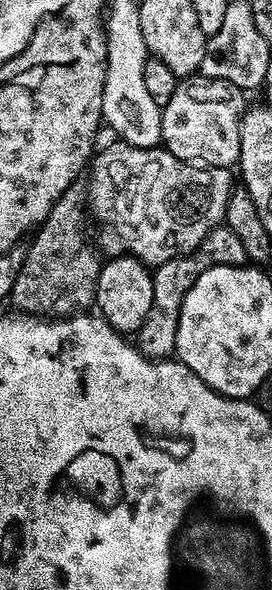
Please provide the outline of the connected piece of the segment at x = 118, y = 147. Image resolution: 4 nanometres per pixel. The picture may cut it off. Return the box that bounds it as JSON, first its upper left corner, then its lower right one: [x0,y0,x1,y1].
[86,143,234,267]

